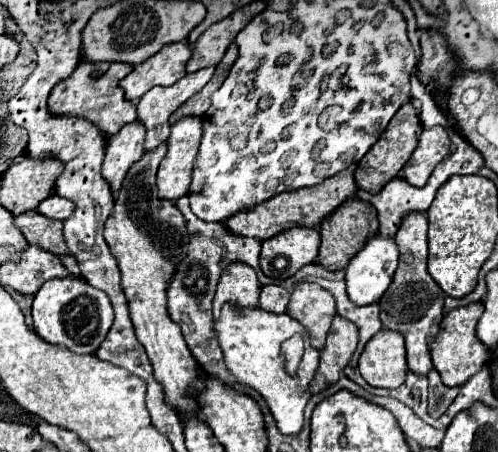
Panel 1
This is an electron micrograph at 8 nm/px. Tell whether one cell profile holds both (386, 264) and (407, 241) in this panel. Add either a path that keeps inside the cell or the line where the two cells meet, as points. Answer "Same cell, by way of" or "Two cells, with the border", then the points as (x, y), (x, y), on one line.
Two cells, with the border (378, 302), (386, 292), (386, 289), (392, 284), (394, 273), (399, 263), (400, 252), (393, 236)

